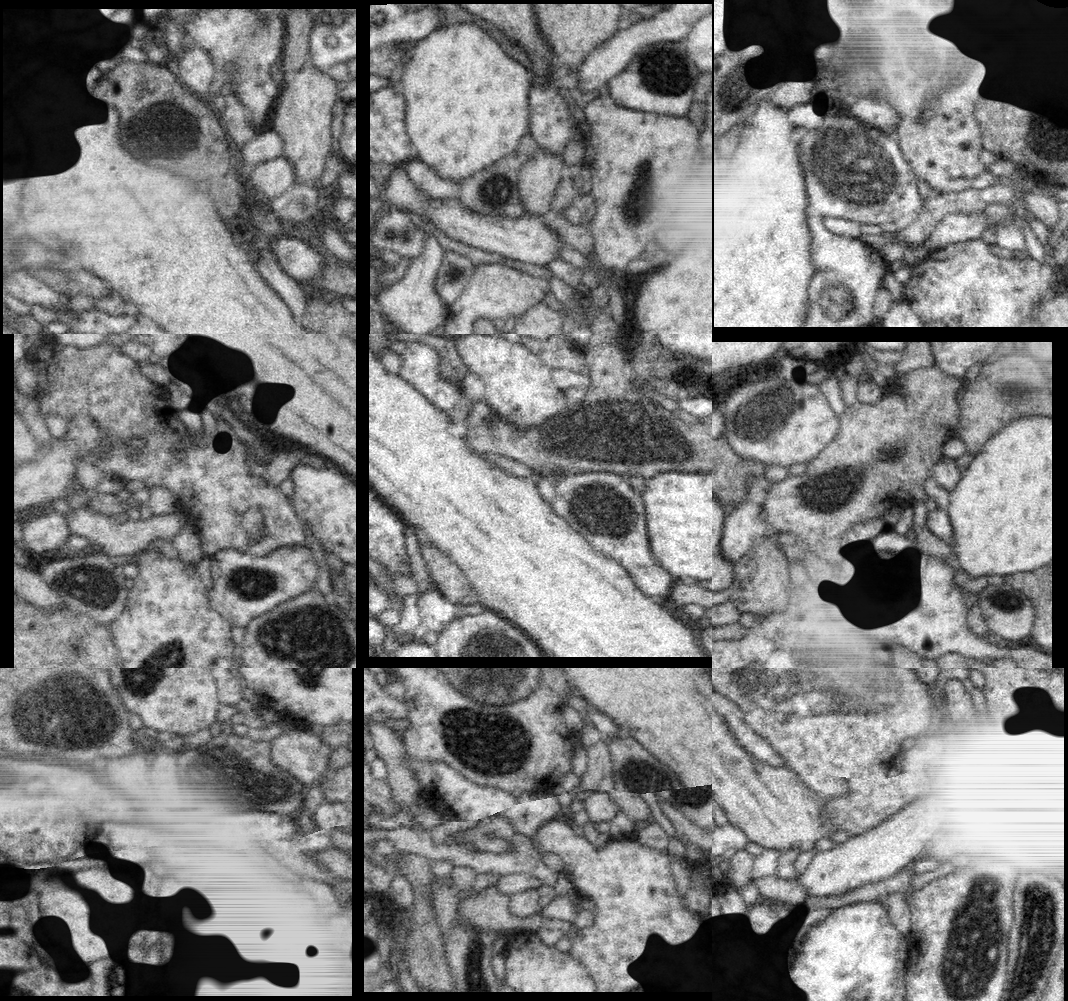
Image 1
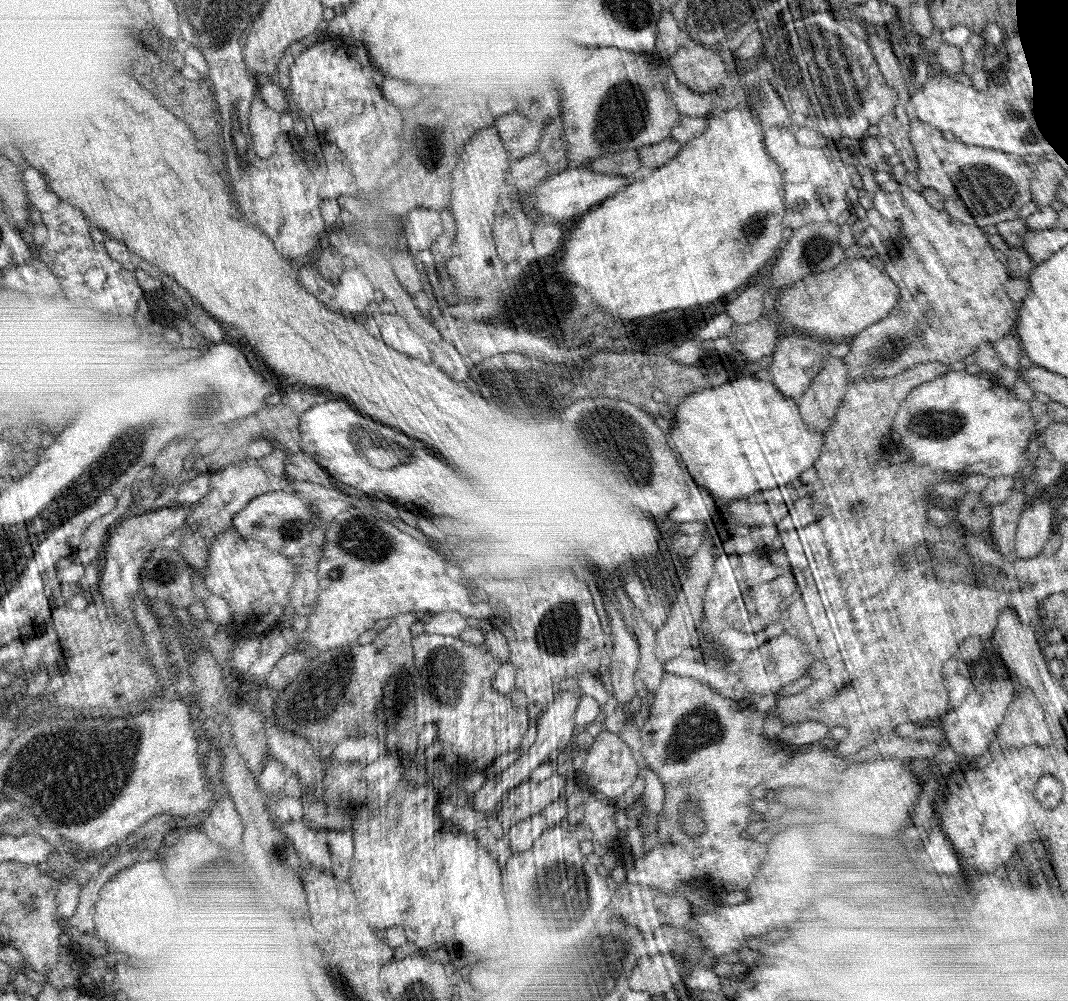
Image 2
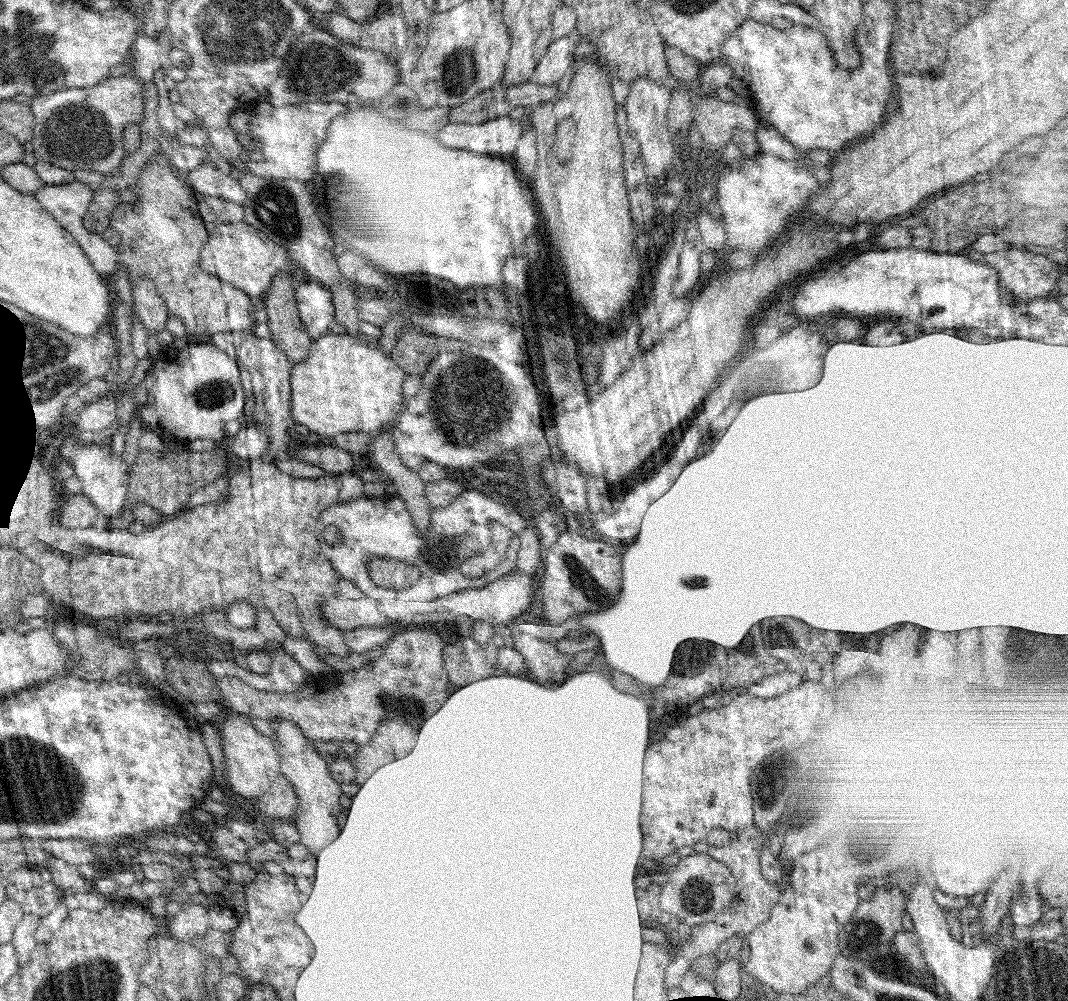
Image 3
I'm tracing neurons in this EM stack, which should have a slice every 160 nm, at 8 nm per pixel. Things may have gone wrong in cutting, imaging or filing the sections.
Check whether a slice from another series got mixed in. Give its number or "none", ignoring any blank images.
none

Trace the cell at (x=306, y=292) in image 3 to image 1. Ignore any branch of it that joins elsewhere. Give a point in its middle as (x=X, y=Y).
(x=746, y=525)

